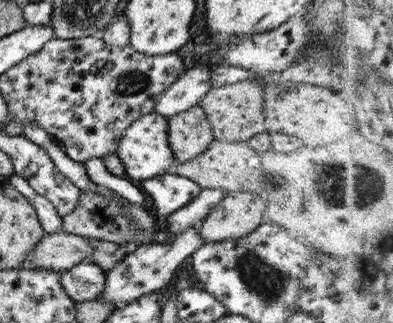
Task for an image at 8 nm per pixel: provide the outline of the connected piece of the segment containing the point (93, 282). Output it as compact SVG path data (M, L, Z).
M85 260L60 274L61 288L73 302L92 301L103 292L103 272L101 267Z

